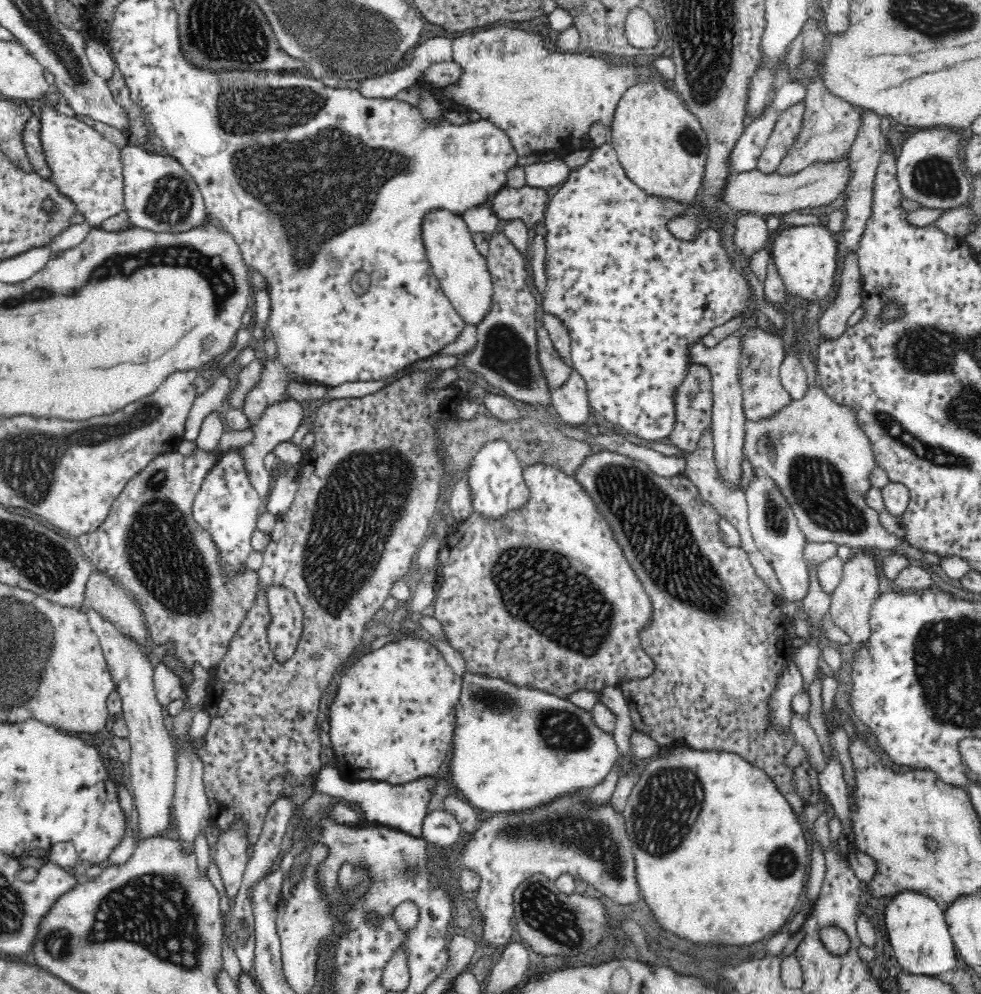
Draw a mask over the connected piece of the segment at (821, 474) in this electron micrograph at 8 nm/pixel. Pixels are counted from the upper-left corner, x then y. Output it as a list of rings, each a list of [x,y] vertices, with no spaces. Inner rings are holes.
[[[818,383],[815,386],[808,386],[806,394],[803,395],[802,398],[793,400],[788,406],[785,406],[773,420],[758,422],[747,421],[745,427],[745,458],[749,460],[754,469],[768,473],[778,483],[781,490],[784,491],[786,498],[789,499],[790,506],[793,506],[798,524],[801,526],[802,532],[806,535],[809,544],[811,542],[835,542],[835,544],[839,544],[839,546],[851,548],[855,553],[898,549],[897,545],[899,539],[882,526],[880,523],[880,512],[874,510],[874,507],[869,505],[869,490],[874,488],[871,481],[871,474],[874,469],[880,466],[877,461],[877,451],[874,450],[873,439],[869,437],[869,434],[866,434],[864,426],[861,425],[860,414],[857,413],[857,410],[853,406],[850,406],[849,403],[838,402],[837,399],[834,399],[832,395],[828,394]]]

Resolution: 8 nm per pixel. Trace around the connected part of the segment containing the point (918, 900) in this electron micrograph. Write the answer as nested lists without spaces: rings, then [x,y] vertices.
[[[906,891],[896,895],[885,908],[885,922],[894,956],[903,974],[914,977],[937,978],[958,966],[958,952],[949,931],[945,912],[934,899]]]

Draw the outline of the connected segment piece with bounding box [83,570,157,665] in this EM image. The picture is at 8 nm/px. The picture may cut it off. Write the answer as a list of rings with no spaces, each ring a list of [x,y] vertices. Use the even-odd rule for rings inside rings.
[[[92,570],[86,580],[83,596],[86,597],[86,600],[90,602],[91,606],[96,606],[96,609],[100,610],[101,614],[104,614],[110,622],[114,623],[114,626],[120,634],[124,635],[131,644],[139,648],[141,654],[149,660],[148,662],[157,665],[157,663],[152,660],[156,645],[151,640],[151,634],[149,633],[145,616],[136,602],[134,602],[116,582],[110,577]]]

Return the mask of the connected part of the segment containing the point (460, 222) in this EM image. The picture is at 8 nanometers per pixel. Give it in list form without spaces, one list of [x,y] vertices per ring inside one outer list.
[[[442,208],[428,210],[422,214],[421,238],[429,263],[446,297],[466,323],[477,325],[491,302],[490,275],[486,270],[485,257],[476,249],[464,219]]]

